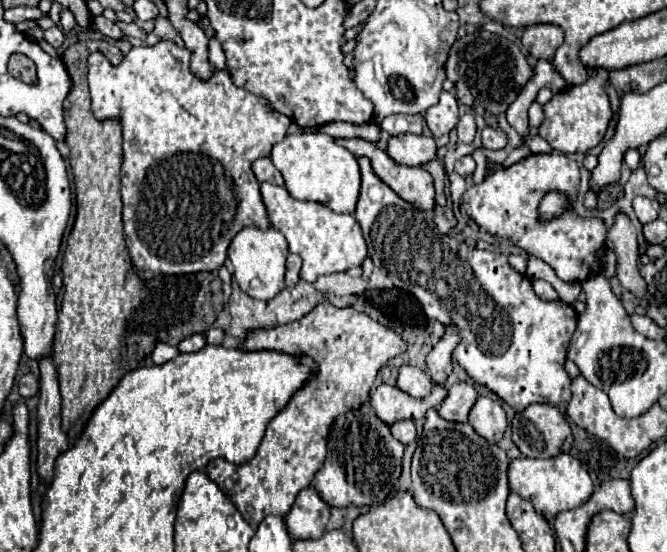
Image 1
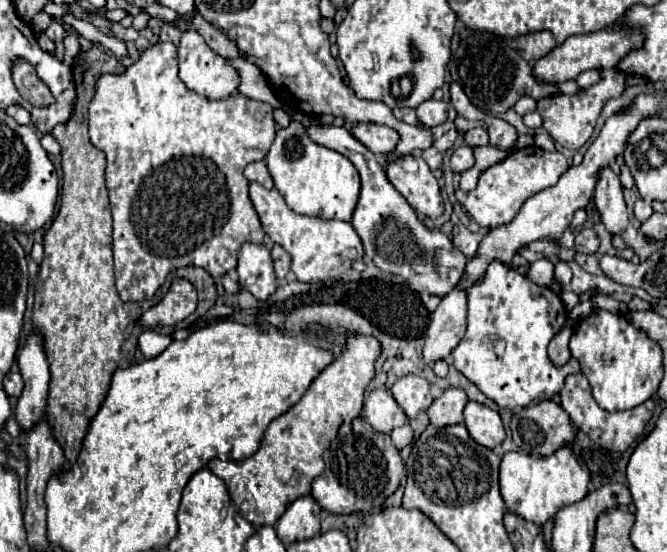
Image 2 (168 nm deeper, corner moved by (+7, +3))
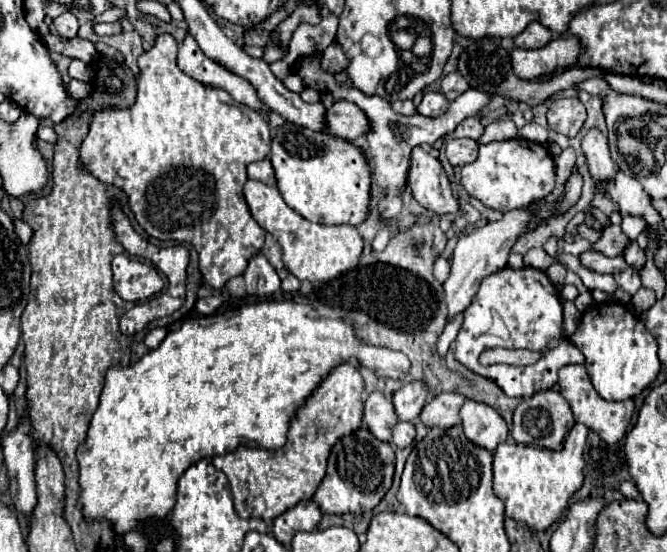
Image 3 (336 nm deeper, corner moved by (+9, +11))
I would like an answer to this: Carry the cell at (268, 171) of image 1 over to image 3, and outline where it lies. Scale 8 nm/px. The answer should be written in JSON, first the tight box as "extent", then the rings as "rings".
{"extent":[247,157,275,185],"rings":[[[265,157],[265,159],[261,159],[261,161],[249,163],[249,165],[247,165],[247,175],[249,175],[249,179],[257,179],[257,181],[261,181],[261,183],[275,185],[273,167],[271,167],[269,157]]]}

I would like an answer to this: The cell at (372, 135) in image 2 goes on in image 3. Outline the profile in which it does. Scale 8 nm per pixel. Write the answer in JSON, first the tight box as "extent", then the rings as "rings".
{"extent":[327,101,369,141],"rings":[[[337,101],[327,111],[327,133],[355,141],[357,137],[369,133],[369,119],[357,105],[349,101]]]}

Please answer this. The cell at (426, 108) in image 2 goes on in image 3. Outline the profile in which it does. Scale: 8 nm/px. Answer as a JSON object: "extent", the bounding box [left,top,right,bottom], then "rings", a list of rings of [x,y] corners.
{"extent":[417,93,449,117],"rings":[[[425,93],[423,101],[417,105],[417,113],[427,117],[439,117],[449,109],[449,101],[443,97],[443,93]]]}

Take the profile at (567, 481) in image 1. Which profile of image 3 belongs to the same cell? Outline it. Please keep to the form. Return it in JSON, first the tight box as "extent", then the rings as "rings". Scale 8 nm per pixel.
{"extent":[493,423,587,533],"rings":[[[575,423],[569,431],[567,441],[561,451],[519,445],[519,443],[501,443],[493,453],[493,475],[495,475],[495,495],[505,503],[505,515],[527,523],[535,533],[551,527],[567,509],[569,499],[583,485],[583,467],[585,461],[583,452],[587,427]]]}

